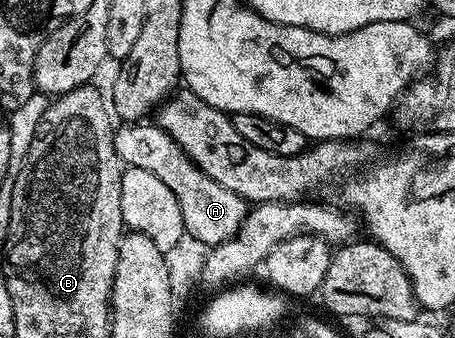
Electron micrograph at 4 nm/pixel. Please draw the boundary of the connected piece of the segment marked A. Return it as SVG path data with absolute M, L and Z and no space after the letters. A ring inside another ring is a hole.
M120 124L115 127L112 144L116 155L125 167L142 168L142 172L150 172L174 192L178 200L178 208L182 212L184 229L187 237L197 238L211 248L226 240L235 238L240 232L240 225L250 209L249 203L242 196L230 192L230 188L222 188L216 180L210 180L202 168L198 168L180 150L180 145L172 139L158 124Z

